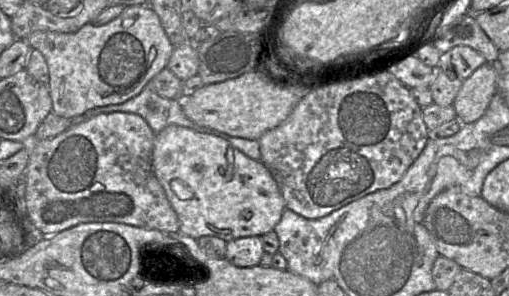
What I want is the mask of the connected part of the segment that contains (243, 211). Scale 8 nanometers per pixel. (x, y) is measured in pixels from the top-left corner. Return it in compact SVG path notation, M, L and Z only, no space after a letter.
M177 125L167 126L154 136L152 169L177 215L179 231L194 239L214 236L229 242L242 237L262 237L274 230L285 210L285 201L278 184L266 166L218 136Z

